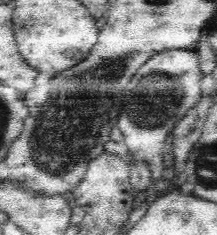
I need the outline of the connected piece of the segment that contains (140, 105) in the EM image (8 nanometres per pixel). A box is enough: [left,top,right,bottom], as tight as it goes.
[116,49,200,158]

